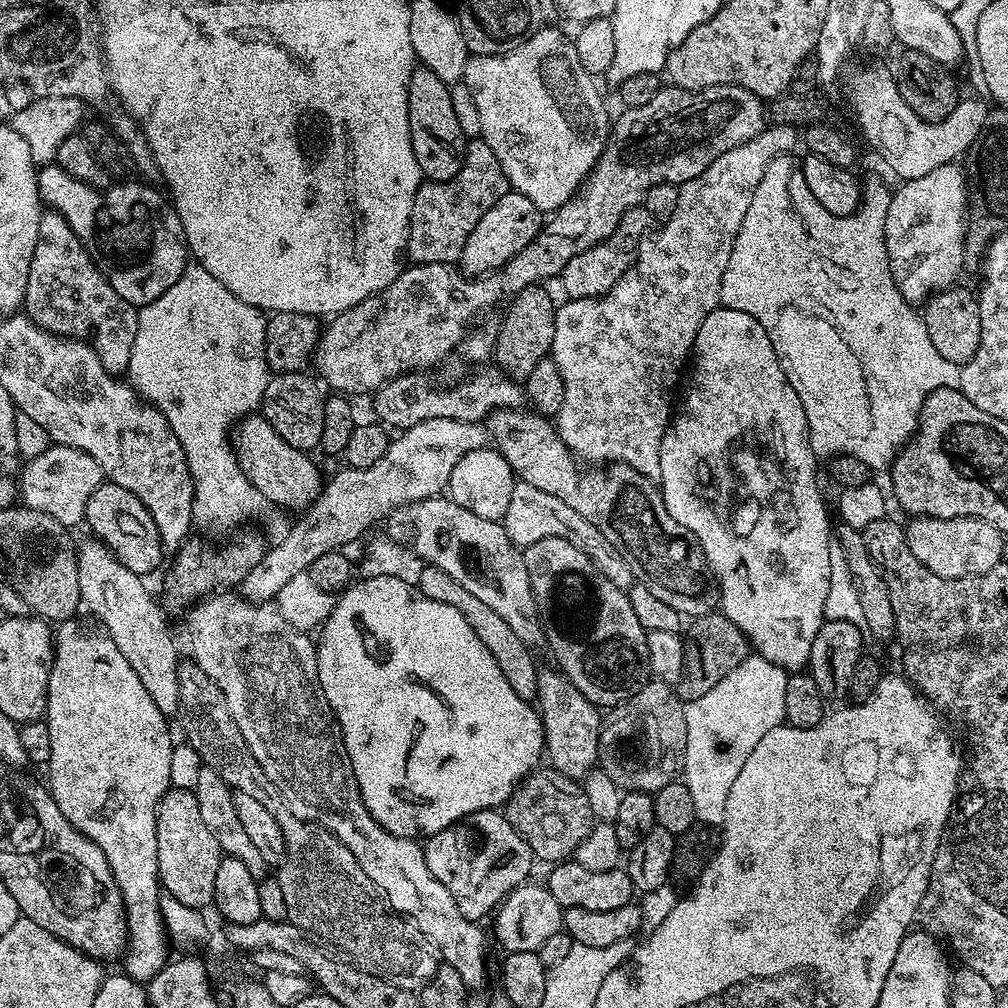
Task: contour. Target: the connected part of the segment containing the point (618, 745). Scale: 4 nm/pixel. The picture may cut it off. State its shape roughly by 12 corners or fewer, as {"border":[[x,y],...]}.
{"border":[[649,679],[600,722],[599,767],[624,792],[677,783],[685,705]]}

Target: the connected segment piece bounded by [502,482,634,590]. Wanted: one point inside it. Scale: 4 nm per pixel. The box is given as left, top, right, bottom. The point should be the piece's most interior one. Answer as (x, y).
(532, 515)

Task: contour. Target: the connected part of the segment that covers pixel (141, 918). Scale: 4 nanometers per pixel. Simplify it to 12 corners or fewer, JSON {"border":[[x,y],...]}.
{"border":[[99,623],[54,632],[46,787],[102,850],[123,971],[164,969],[174,737]]}

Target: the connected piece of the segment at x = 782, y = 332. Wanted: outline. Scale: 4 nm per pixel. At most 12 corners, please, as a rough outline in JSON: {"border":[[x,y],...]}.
{"border":[[774,158],[720,303],[820,458],[887,469],[955,388],[892,280],[893,189],[835,216]]}

